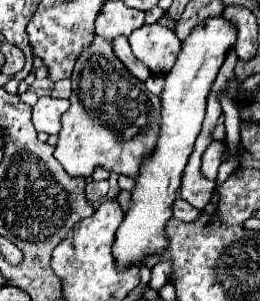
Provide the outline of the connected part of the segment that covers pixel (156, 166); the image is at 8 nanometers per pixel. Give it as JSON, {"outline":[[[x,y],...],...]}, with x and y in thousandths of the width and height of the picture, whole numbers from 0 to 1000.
{"outline":[[[862,56],[792,63],[700,136],[692,189],[662,236],[638,243],[638,289],[615,316],[623,336],[623,402],[615,402],[615,468],[600,482],[600,508],[569,535],[554,535],[554,561],[523,595],[523,621],[508,635],[508,681],[446,767],[438,801],[438,854],[454,887],[492,887],[500,874],[538,880],[538,934],[554,947],[577,934],[577,897],[554,887],[554,854],[569,841],[615,841],[638,827],[631,748],[662,721],[662,674],[685,654],[692,588],[708,548],[746,495],[746,468],[769,442],[792,362],[792,322],[831,262],[831,243],[869,189],[869,169],[908,136],[908,96]]]}

